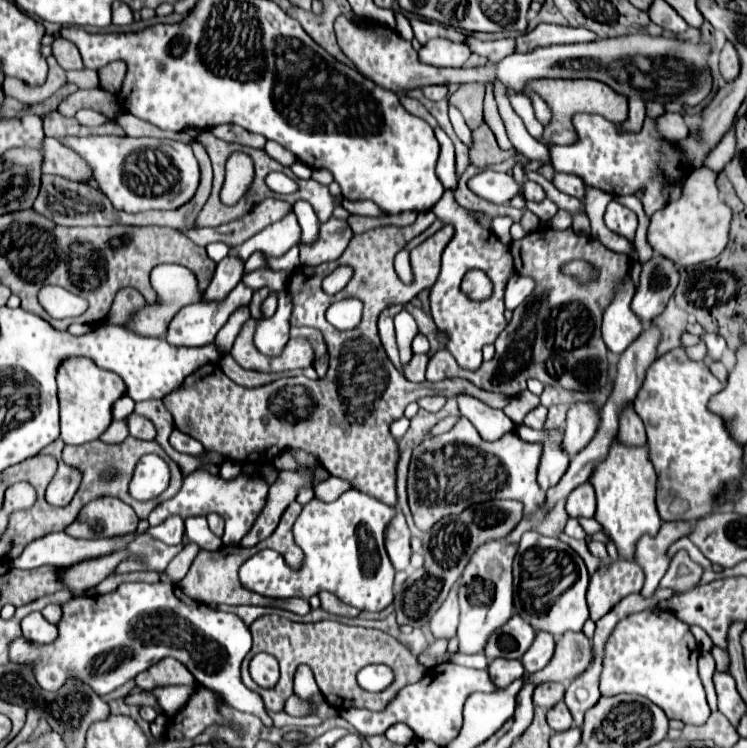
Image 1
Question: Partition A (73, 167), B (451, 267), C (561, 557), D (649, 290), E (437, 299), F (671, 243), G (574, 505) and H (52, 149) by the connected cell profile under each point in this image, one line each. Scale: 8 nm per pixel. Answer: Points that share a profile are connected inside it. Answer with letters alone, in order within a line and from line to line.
A H
B E
C
D
F
G

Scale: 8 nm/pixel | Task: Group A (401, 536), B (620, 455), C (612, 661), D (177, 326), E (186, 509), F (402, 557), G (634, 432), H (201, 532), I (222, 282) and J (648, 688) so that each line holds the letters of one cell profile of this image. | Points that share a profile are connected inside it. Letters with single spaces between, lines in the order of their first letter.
A F
B
C J
D
E
G
H
I

